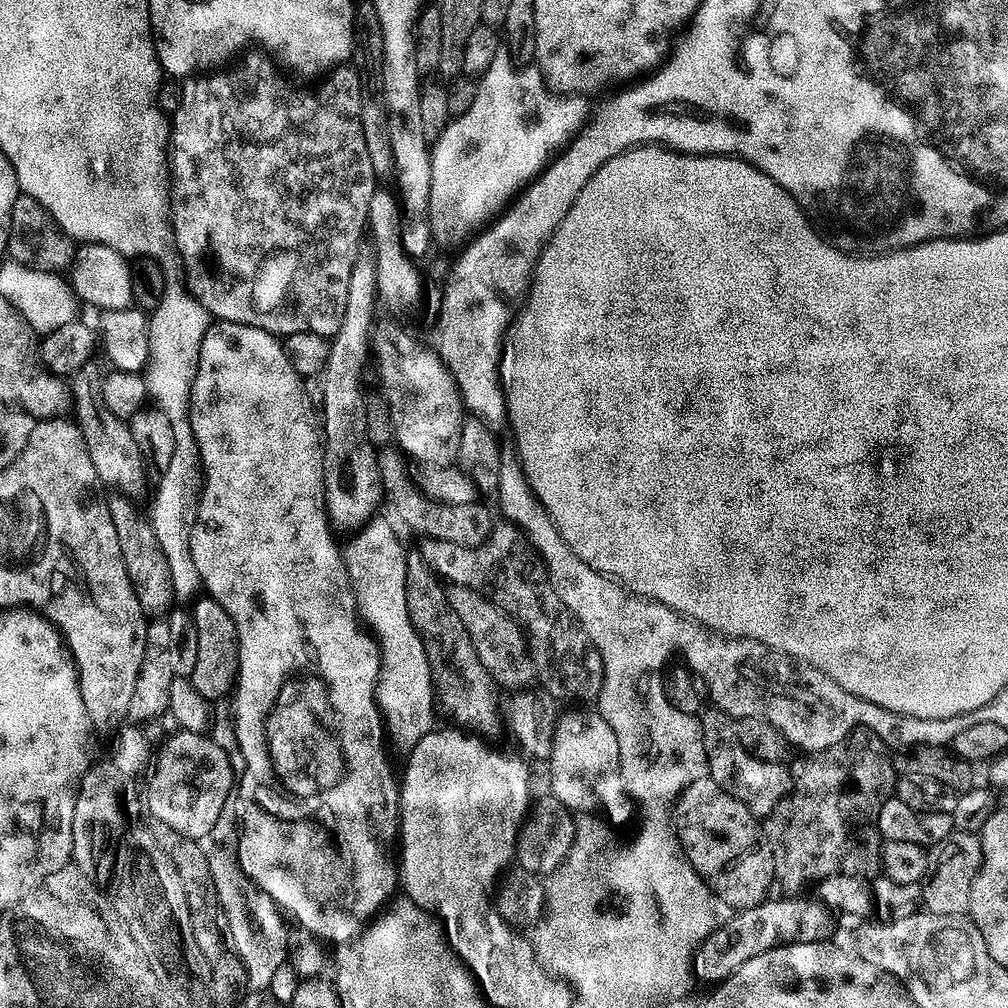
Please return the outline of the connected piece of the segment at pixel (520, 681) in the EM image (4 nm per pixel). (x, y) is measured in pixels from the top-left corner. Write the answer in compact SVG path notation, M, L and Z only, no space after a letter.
M466 586L449 587L448 601L454 606L454 614L462 618L462 626L466 626L466 634L470 642L474 642L474 650L478 650L478 658L482 658L482 666L486 666L497 685L502 684L511 690L528 690L533 687L531 684L537 683L536 663L527 635L509 612Z

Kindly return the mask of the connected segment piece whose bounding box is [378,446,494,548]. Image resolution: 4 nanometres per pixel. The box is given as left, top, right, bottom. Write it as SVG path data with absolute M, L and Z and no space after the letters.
M388 446L379 453L380 462L380 482L385 493L392 495L394 503L400 507L400 516L413 528L416 532L421 532L421 537L429 540L441 540L442 542L452 542L458 546L466 546L467 548L477 548L480 544L485 544L490 539L494 529L494 519L492 520L492 512L484 504L475 504L469 502L466 504L437 504L433 500L429 500L422 492L418 491L410 483L410 474L406 472L404 463L405 457L401 455L395 447Z

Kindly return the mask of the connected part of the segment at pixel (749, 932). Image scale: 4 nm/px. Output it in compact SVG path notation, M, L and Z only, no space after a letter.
M784 894L781 900L769 898L758 906L733 911L732 917L718 930L714 930L692 953L692 974L697 981L715 986L731 972L738 970L742 962L750 962L766 950L774 950L791 944L823 944L831 941L832 909L819 899L807 900L804 894Z

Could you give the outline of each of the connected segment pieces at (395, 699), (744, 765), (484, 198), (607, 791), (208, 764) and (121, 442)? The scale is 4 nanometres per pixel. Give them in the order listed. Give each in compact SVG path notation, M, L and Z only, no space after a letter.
M372 518L359 529L357 536L352 536L342 548L344 565L352 583L352 590L356 593L356 603L363 619L368 622L371 631L378 639L380 646L380 680L376 683L376 702L386 721L390 734L400 744L405 744L405 749L411 750L415 744L426 734L430 734L437 727L436 708L438 712L438 697L436 685L432 682L432 667L428 661L427 648L420 637L406 606L406 558L408 552L400 541L398 533L392 529L388 520Z
M715 706L709 709L708 713L705 711L699 717L700 733L708 759L708 775L714 782L718 782L718 786L722 786L722 790L726 790L734 798L738 798L738 802L746 805L757 818L767 818L779 806L784 796L792 791L793 773L788 773L789 769L785 765L762 762L742 750L742 742L738 742L734 734L733 717Z
M500 47L498 54L494 54L494 62L484 71L483 76L478 80L478 98L474 98L474 103L470 105L470 110L466 114L454 116L449 119L447 126L442 130L442 134L437 136L431 145L432 161L430 162L430 202L428 203L427 222L432 227L433 237L440 238L447 234L451 228L464 228L467 224L476 224L479 220L484 220L495 208L500 208L527 180L532 179L544 166L551 152L556 152L583 124L588 116L589 97L584 94L561 94L549 87L548 81L540 73L540 69L535 66L518 66L508 53L507 48Z
M596 710L565 712L568 713L557 722L552 732L552 754L546 761L548 772L552 775L551 795L573 810L592 808L597 804L604 808L609 816L607 819L613 825L626 823L632 816L634 800L622 775L618 738L614 738L610 722Z
M173 731L168 744L160 748L160 753L155 756L150 764L148 776L148 789L144 796L148 799L148 816L154 820L166 822L170 830L178 830L178 834L193 838L207 838L214 830L214 826L220 822L220 817L225 815L224 803L230 800L234 792L234 772L232 776L232 764L228 756L212 740L207 740L207 735L198 732Z
M95 359L88 360L72 373L70 377L71 411L74 413L76 425L82 430L82 438L86 438L86 450L90 454L90 462L94 462L94 470L99 474L101 481L107 485L108 483L118 484L119 491L123 495L136 498L139 497L140 487L144 484L146 465L127 423L120 420L110 410L106 395L106 376L103 371L100 373L96 363Z

